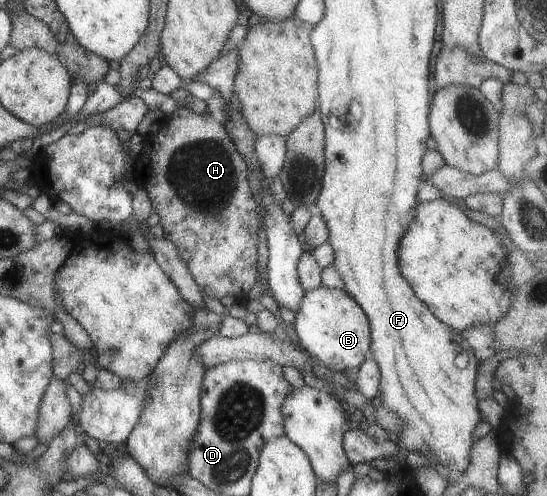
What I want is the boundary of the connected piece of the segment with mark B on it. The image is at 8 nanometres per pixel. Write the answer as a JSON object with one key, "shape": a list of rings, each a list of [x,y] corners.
{"shape":[[[320,285],[305,291],[295,316],[294,329],[301,347],[332,371],[349,371],[360,367],[368,359],[371,344],[368,319],[358,302],[343,289]]]}

